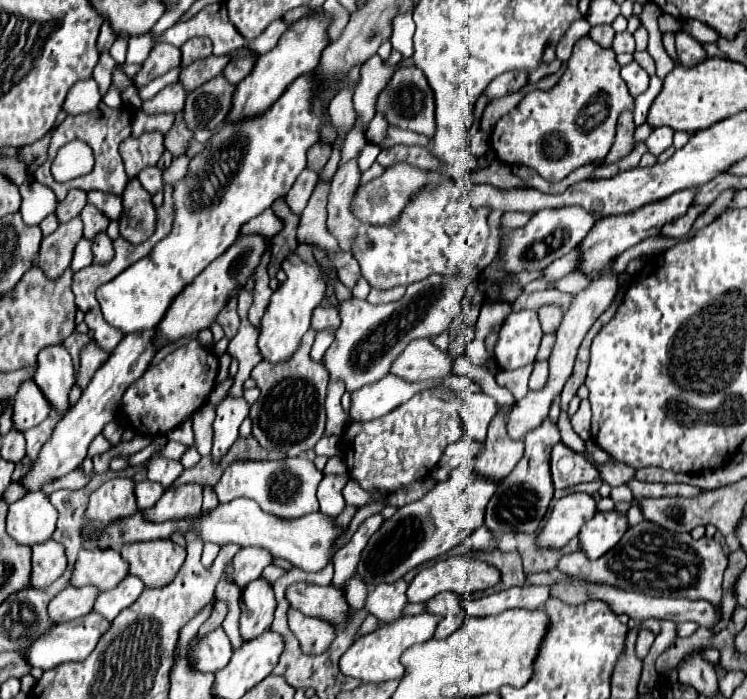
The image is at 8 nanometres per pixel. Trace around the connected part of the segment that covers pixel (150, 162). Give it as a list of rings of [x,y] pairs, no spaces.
[[[146,132],[138,138],[126,138],[120,144],[120,156],[124,160],[128,178],[134,178],[138,170],[146,166],[156,166],[164,150],[164,136],[160,132]]]

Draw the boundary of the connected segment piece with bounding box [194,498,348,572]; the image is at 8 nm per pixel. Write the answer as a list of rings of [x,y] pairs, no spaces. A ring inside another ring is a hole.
[[[236,498],[228,504],[218,504],[210,514],[200,514],[194,526],[204,542],[214,542],[218,546],[238,544],[242,548],[260,546],[266,548],[272,556],[284,558],[304,572],[320,572],[322,568],[326,568],[338,552],[338,538],[348,532],[346,526],[336,524],[336,518],[326,516],[322,512],[312,512],[296,520],[286,520],[262,512],[256,502],[250,502],[246,498]]]

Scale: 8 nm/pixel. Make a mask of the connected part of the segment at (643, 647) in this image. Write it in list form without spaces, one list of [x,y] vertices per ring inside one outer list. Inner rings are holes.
[[[640,630],[638,632],[638,638],[636,638],[636,654],[638,654],[638,658],[644,658],[648,654],[652,642],[654,642],[654,634],[650,630]]]

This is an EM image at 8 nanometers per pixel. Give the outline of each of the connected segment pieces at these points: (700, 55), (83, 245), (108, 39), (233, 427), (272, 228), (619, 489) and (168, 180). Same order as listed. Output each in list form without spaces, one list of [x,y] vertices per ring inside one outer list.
[[[686,32],[676,34],[676,52],[678,52],[680,64],[684,64],[684,66],[694,66],[694,64],[698,64],[706,58],[706,52],[704,52],[702,44],[696,42]]]
[[[82,238],[80,242],[78,242],[78,246],[76,246],[76,250],[74,250],[74,258],[72,258],[72,264],[70,264],[70,270],[72,272],[78,272],[78,270],[82,270],[82,268],[86,268],[86,266],[90,266],[92,264],[92,242],[90,240],[86,240],[86,238]]]
[[[104,20],[104,24],[102,24],[102,28],[100,28],[100,32],[97,38],[97,48],[100,52],[109,51],[110,47],[116,40],[116,34],[114,34],[114,30],[110,28],[110,24]]]
[[[224,396],[224,400],[216,406],[214,418],[214,440],[212,440],[212,458],[218,462],[226,450],[238,438],[238,426],[248,416],[248,404],[244,398]]]
[[[264,210],[262,214],[258,214],[256,218],[252,218],[242,228],[242,234],[262,234],[262,236],[266,236],[266,238],[272,240],[282,228],[284,228],[282,220],[278,220],[278,216],[272,210]]]
[[[616,486],[616,488],[612,488],[610,498],[612,498],[614,502],[632,502],[634,496],[632,496],[632,492],[630,492],[628,486]]]
[[[180,156],[180,158],[174,158],[174,162],[170,164],[170,168],[164,170],[162,174],[162,180],[164,184],[172,184],[174,180],[182,180],[186,176],[186,170],[188,170],[188,156]]]

